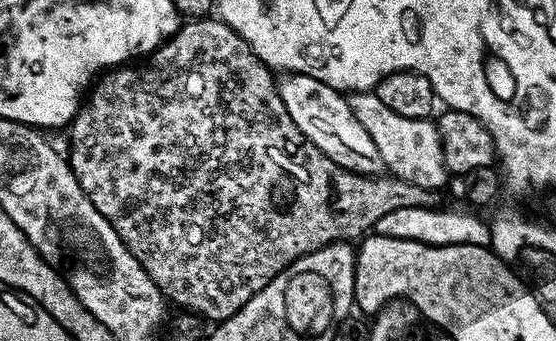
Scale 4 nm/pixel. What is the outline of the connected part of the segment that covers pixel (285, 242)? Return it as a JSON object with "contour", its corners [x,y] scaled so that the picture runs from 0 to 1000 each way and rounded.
{"contour":[[[354,50],[345,62],[327,65],[326,76],[318,82],[317,97],[313,97],[306,114],[295,117],[281,150],[270,150],[259,179],[246,179],[237,191],[219,191],[191,205],[187,217],[165,246],[156,287],[147,299],[146,311],[138,317],[138,334],[133,337],[129,361],[126,361],[121,375],[121,393],[124,393],[124,443],[121,440],[124,490],[135,507],[142,543],[149,554],[153,575],[164,589],[164,601],[171,601],[171,613],[178,613],[178,625],[185,625],[185,636],[207,672],[207,683],[214,683],[214,695],[221,707],[225,727],[239,745],[243,765],[250,765],[250,777],[257,777],[257,789],[268,804],[272,824],[279,824],[279,836],[288,848],[290,862],[297,868],[299,880],[311,886],[313,877],[322,897],[333,900],[326,906],[335,906],[354,930],[363,924],[369,935],[396,941],[415,930],[423,918],[430,918],[430,906],[437,906],[437,894],[444,894],[444,883],[451,883],[451,871],[459,856],[473,850],[511,783],[523,780],[529,765],[552,742],[581,730],[592,713],[635,707],[635,698],[640,704],[644,695],[655,692],[658,680],[671,672],[676,651],[691,630],[696,630],[696,625],[705,625],[714,613],[739,613],[741,607],[791,610],[797,595],[797,589],[793,589],[795,563],[791,557],[739,543],[732,531],[725,531],[714,522],[714,516],[698,507],[642,513],[638,504],[613,493],[595,460],[588,460],[574,437],[567,437],[567,425],[559,425],[559,413],[552,413],[552,402],[545,402],[545,390],[531,367],[531,355],[523,355],[523,331],[516,331],[516,320],[509,308],[505,276],[498,267],[500,235],[496,229],[491,232],[491,220],[493,211],[478,196],[477,182],[450,144],[444,120],[437,120],[437,109],[430,109],[430,97],[423,97],[423,85],[410,79],[396,50]]]}

